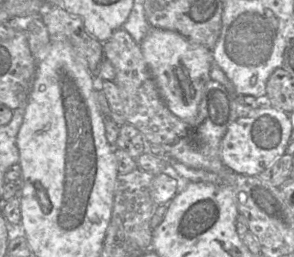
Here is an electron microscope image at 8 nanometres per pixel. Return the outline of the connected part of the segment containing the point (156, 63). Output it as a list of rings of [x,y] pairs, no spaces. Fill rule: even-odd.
[[[154,27],[149,29],[139,46],[168,109],[181,120],[193,120],[197,116],[205,86],[211,80],[212,51],[175,31]]]

